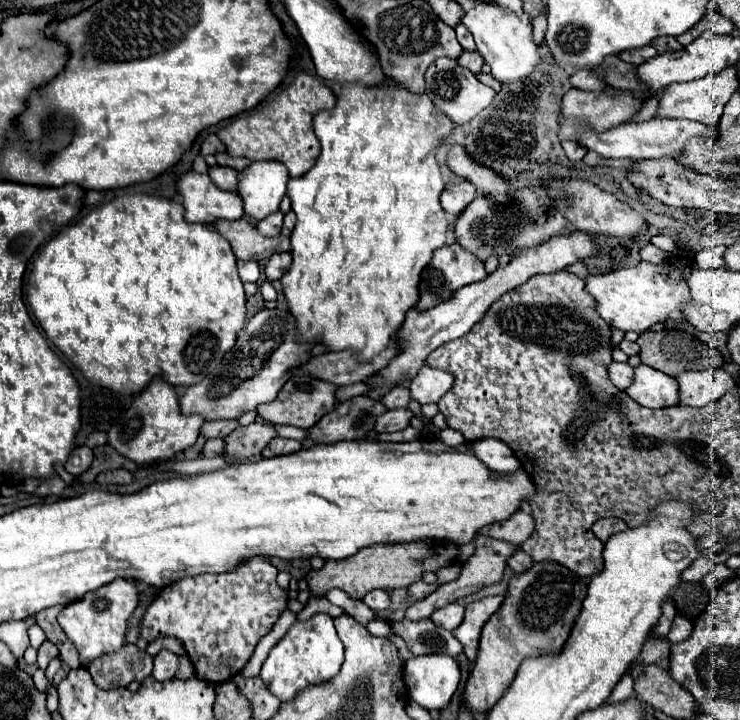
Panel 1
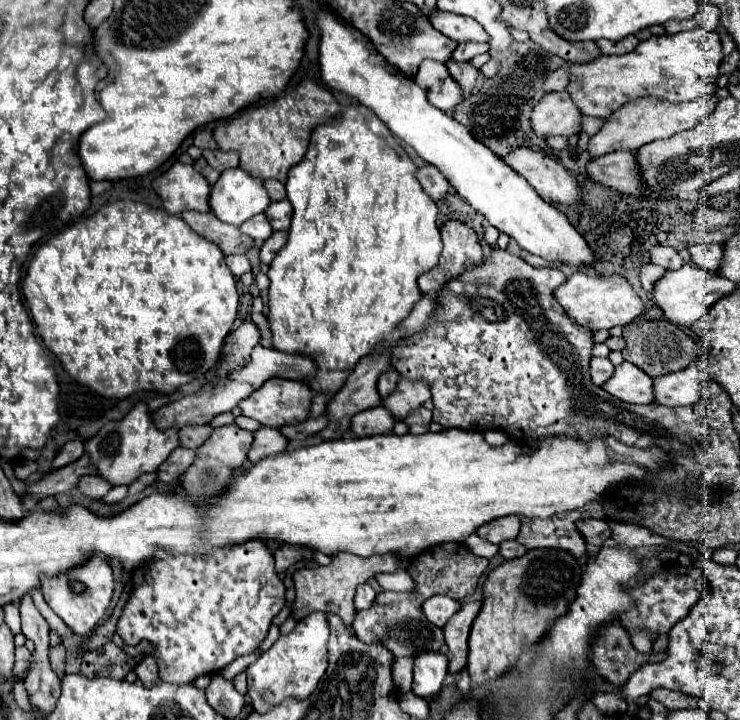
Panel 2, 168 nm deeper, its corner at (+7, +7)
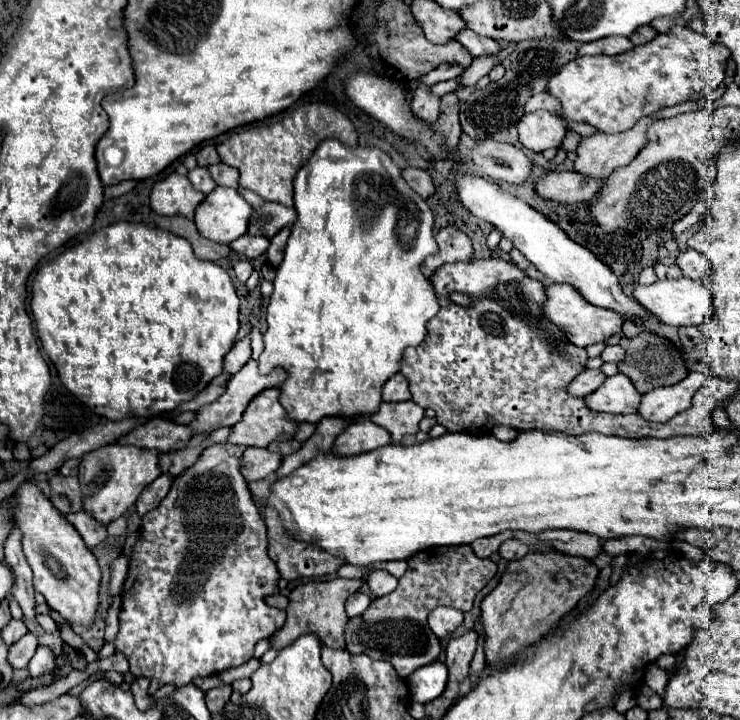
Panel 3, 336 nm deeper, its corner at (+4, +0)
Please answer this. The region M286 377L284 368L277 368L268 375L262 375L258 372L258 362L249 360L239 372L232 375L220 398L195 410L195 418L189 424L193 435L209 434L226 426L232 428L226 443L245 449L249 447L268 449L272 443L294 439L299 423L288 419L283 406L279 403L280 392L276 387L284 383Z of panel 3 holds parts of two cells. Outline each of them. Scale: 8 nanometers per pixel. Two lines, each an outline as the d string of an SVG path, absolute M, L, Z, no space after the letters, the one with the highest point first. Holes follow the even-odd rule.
M249 360L239 372L232 375L231 380L226 385L226 390L222 393L220 398L207 404L202 408L195 410L195 418L191 420L189 426L193 430L193 435L209 434L214 430L223 428L232 428L239 423L243 416L243 412L247 409L249 402L253 400L254 396L257 396L259 392L266 390L267 388L274 388L279 384L284 383L287 374L284 368L277 368L268 373L268 375L262 375L258 372L258 362L256 360Z
M277 387L267 388L254 396L239 423L232 427L227 444L266 448L272 443L294 439L299 423L288 419L279 403Z

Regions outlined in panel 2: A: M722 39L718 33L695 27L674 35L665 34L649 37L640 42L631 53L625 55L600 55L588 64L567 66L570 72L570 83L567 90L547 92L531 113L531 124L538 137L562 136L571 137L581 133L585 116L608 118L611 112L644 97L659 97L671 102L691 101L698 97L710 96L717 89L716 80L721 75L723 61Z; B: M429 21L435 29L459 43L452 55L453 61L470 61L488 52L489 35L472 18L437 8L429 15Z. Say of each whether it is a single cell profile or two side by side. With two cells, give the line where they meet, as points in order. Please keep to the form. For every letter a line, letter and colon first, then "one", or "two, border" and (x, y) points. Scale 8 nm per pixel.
A: two, border (567, 90), (573, 102), (585, 115)
B: two, border (486, 42), (469, 40), (459, 43)

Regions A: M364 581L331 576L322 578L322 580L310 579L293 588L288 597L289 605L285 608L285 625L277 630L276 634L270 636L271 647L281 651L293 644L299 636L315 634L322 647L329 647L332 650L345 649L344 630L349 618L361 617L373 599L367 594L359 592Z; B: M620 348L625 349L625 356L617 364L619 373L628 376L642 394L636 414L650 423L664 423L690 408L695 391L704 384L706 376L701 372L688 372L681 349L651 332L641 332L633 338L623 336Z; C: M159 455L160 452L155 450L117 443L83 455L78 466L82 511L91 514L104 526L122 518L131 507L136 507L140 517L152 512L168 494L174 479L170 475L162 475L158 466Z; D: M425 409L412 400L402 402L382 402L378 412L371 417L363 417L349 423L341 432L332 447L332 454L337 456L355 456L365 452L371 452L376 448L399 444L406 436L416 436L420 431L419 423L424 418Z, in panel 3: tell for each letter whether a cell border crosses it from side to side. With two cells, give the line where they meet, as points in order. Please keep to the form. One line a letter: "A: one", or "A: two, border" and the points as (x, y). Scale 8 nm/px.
A: two, border (358, 591), (355, 591), (344, 602), (344, 612), (348, 618)
B: two, border (688, 372), (686, 376), (676, 383), (653, 387), (642, 395)
C: two, border (162, 475), (155, 478), (140, 493), (133, 504), (134, 506)
D: two, border (369, 419), (380, 425), (388, 433), (392, 442)

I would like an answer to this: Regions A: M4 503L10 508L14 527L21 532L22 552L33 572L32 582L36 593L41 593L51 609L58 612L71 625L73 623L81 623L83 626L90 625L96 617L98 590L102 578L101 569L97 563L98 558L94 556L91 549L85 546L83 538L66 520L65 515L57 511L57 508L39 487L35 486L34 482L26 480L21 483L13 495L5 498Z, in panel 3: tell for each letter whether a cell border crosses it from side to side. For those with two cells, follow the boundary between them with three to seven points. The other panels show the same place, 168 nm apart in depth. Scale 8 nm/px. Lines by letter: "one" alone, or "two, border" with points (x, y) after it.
A: one

